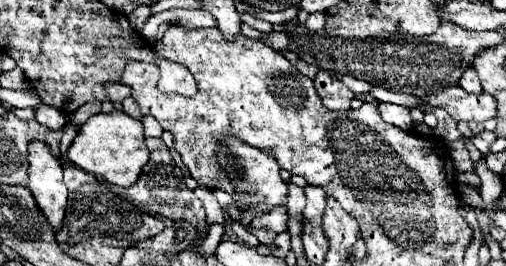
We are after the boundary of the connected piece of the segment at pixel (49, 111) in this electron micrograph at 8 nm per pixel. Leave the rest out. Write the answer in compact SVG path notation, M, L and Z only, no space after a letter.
M38 105L38 123L52 129L52 131L58 131L64 127L66 123L66 115L56 109L56 107L50 107L50 105Z

